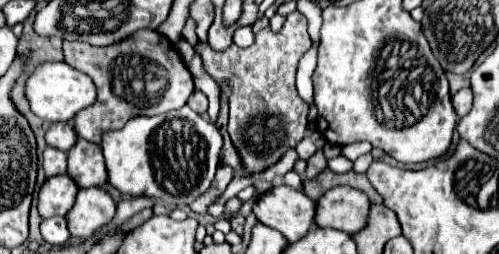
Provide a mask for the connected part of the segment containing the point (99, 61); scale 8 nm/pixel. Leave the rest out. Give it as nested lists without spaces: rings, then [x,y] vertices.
[[[140,29],[128,39],[110,47],[92,47],[84,41],[64,41],[64,63],[86,73],[98,91],[92,107],[74,117],[74,131],[92,143],[100,143],[104,131],[120,129],[128,119],[138,115],[158,115],[186,105],[194,91],[192,75],[176,47],[158,31]]]

